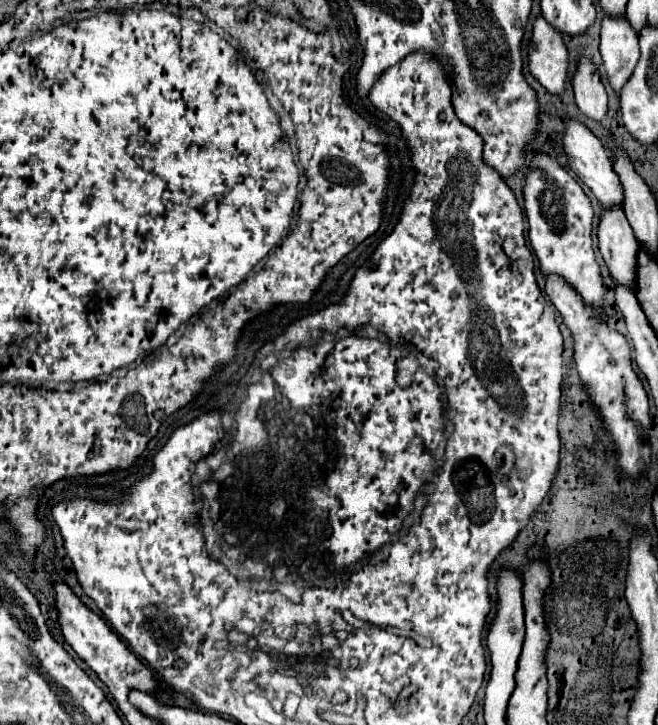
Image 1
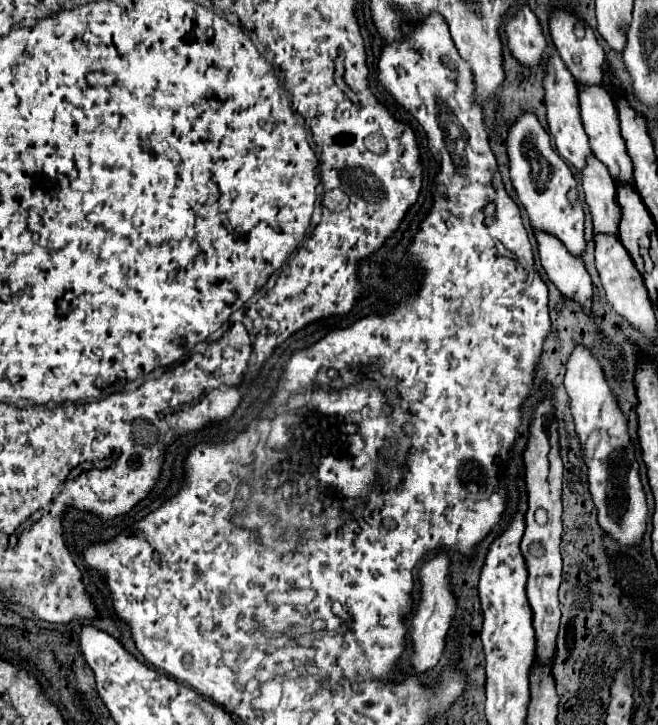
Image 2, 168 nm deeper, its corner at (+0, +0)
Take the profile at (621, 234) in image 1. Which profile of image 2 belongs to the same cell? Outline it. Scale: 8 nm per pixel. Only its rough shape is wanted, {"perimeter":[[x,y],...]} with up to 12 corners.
{"perimeter":[[598,158],[582,186],[594,232],[618,238],[616,182]]}

